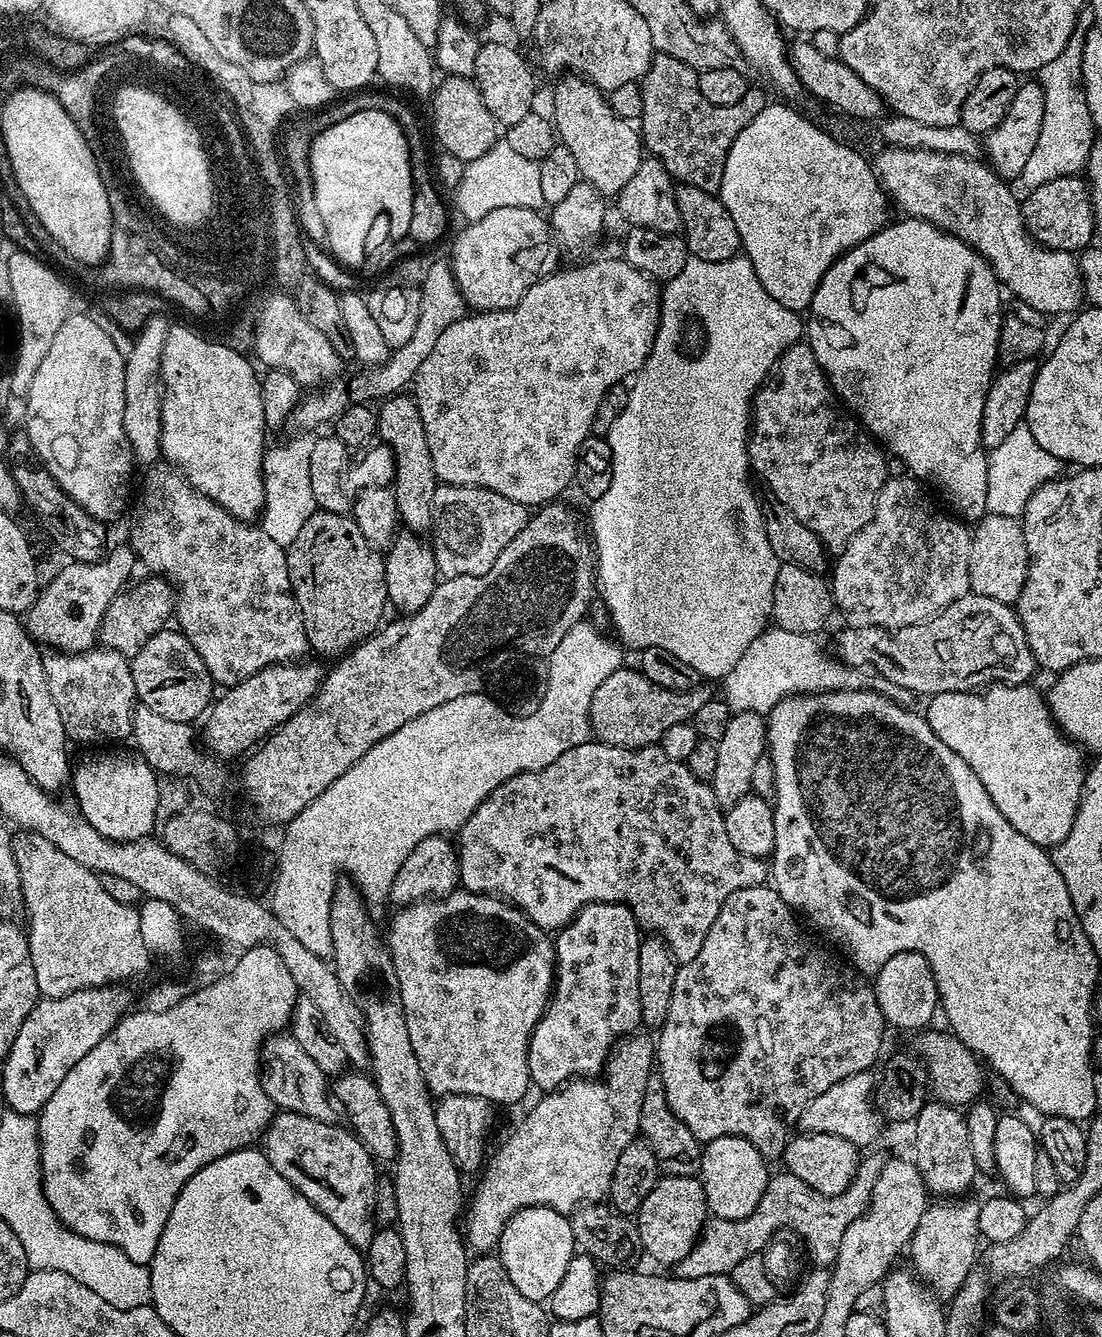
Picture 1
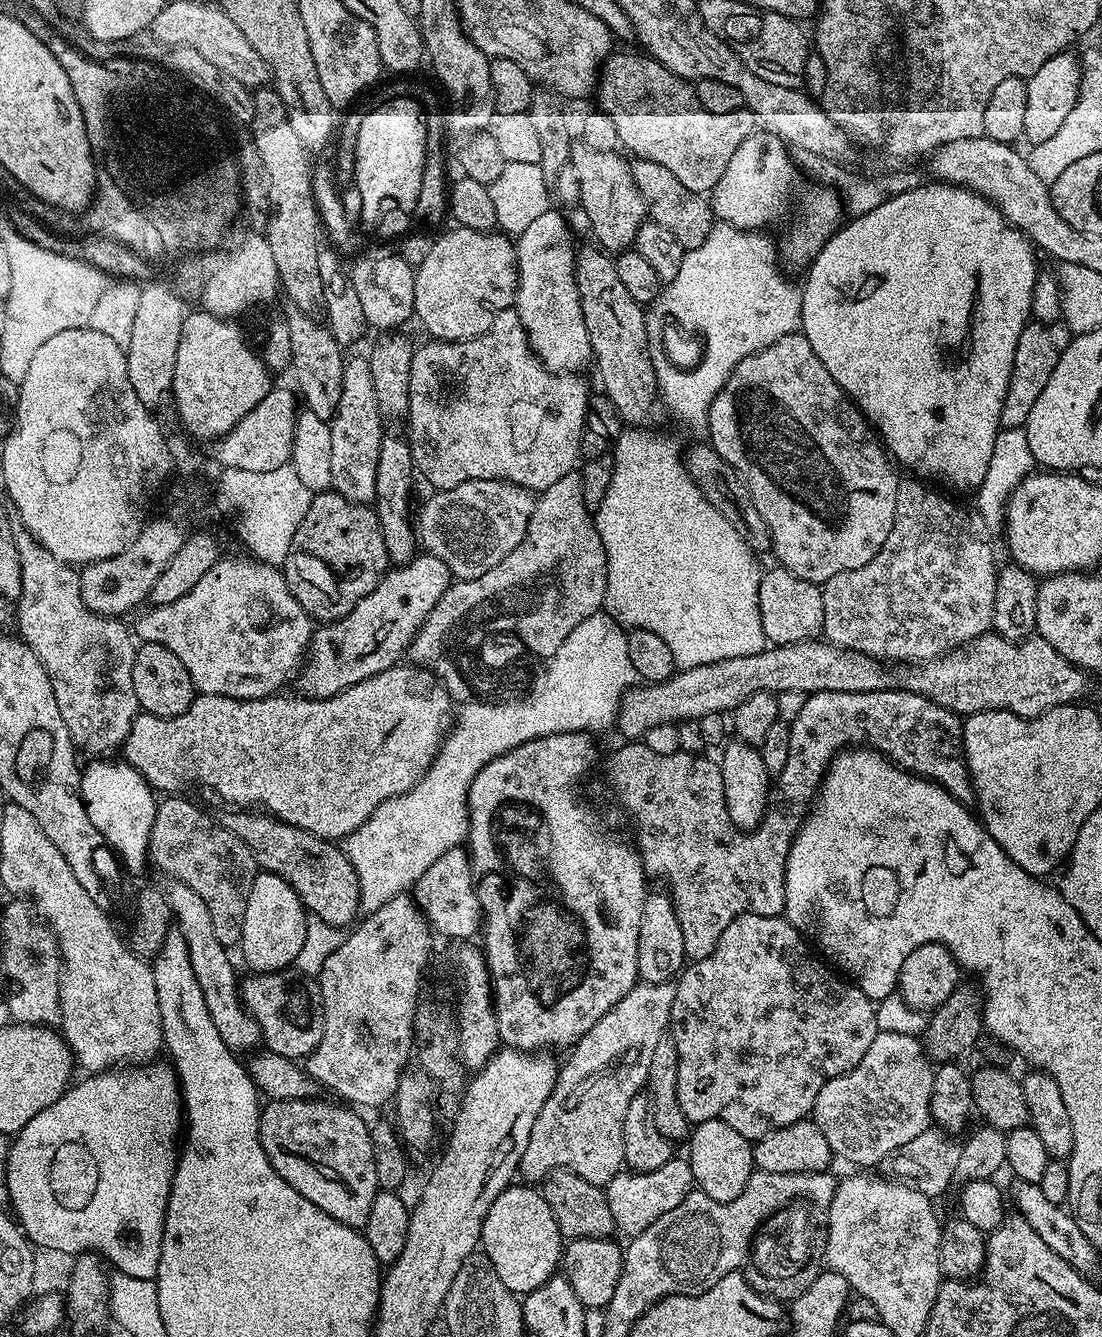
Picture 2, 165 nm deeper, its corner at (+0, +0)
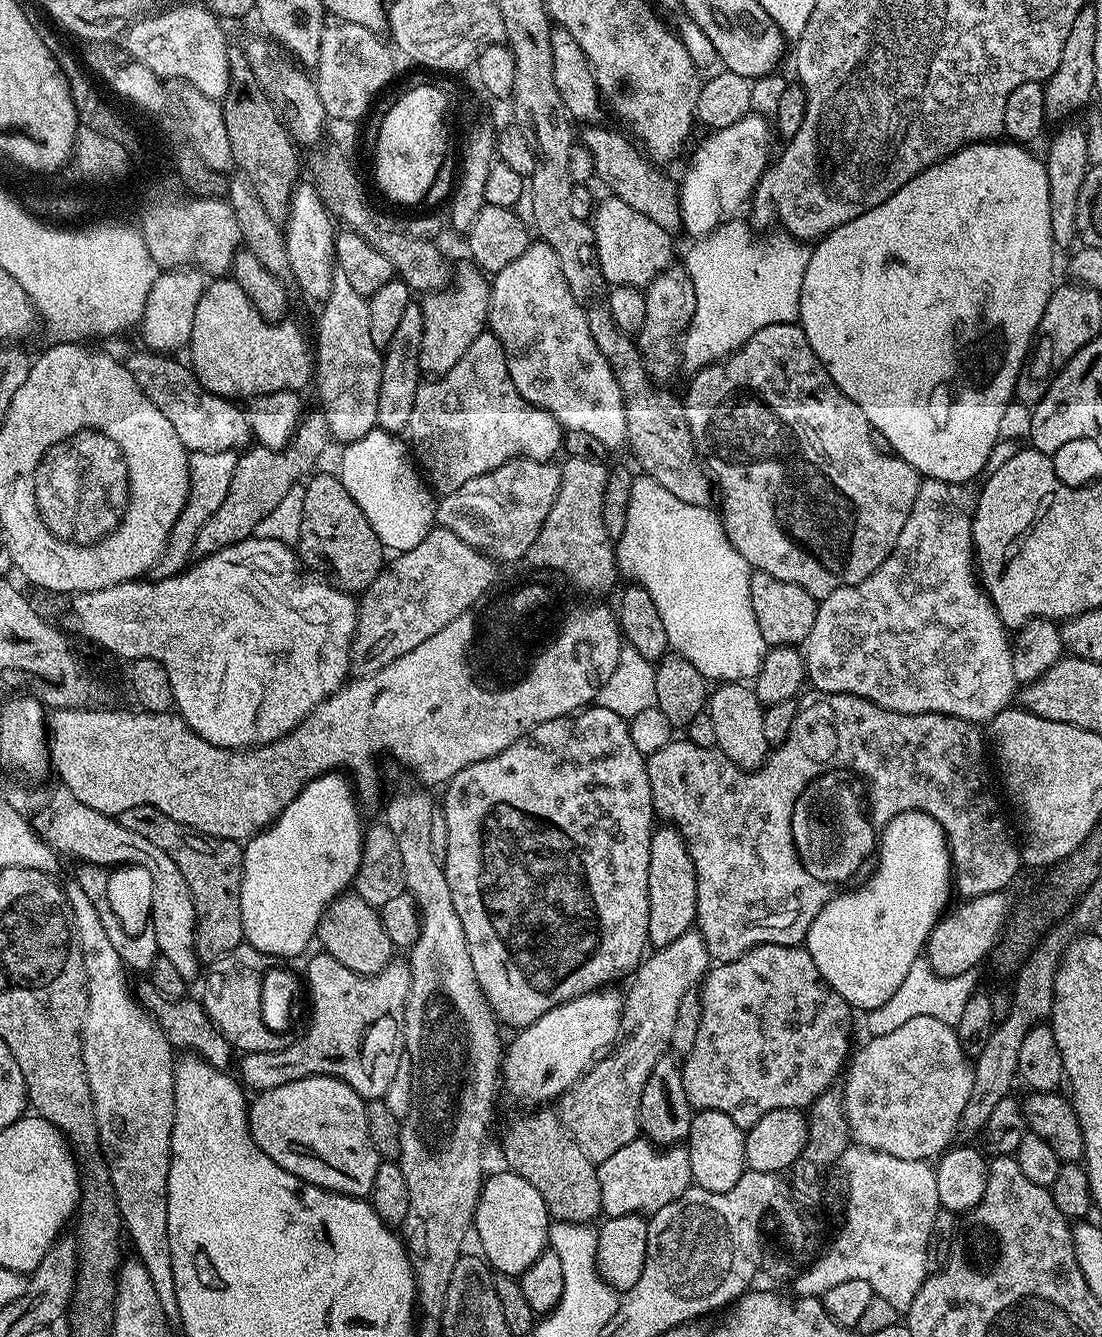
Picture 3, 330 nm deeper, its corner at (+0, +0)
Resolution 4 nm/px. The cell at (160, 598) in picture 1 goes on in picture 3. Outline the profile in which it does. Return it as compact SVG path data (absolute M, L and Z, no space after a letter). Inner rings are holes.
M313 410L309 416L307 413L301 419L286 447L252 446L241 451L234 466L234 478L230 478L230 490L226 490L226 499L210 517L210 522L202 526L202 531L198 533L198 542L194 542L195 555L203 558L218 550L226 550L226 546L234 546L249 539L255 533L258 522L262 522L262 518L266 518L266 514L270 514L274 506L278 506L278 502L282 502L282 498L286 498L286 494L297 487L298 482L311 477L317 471L316 463L327 450L328 444L330 445L330 433L326 418L323 412Z

